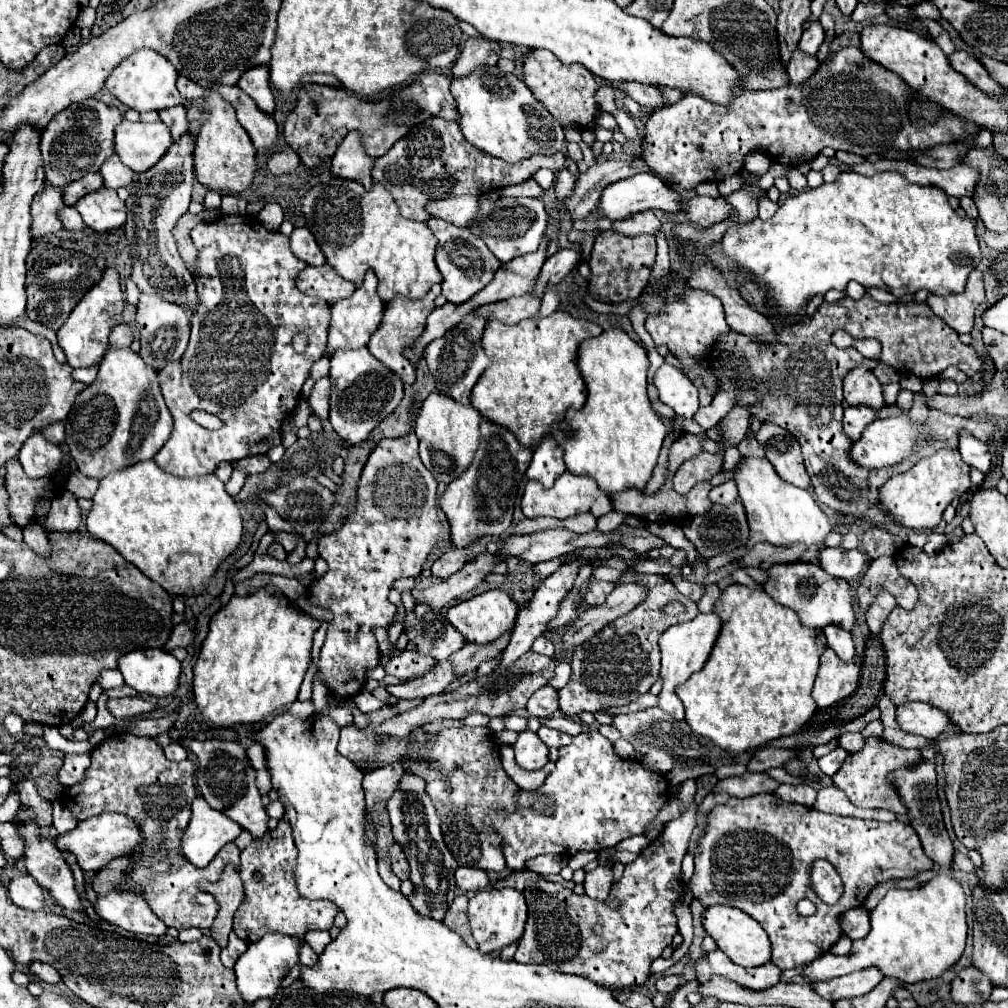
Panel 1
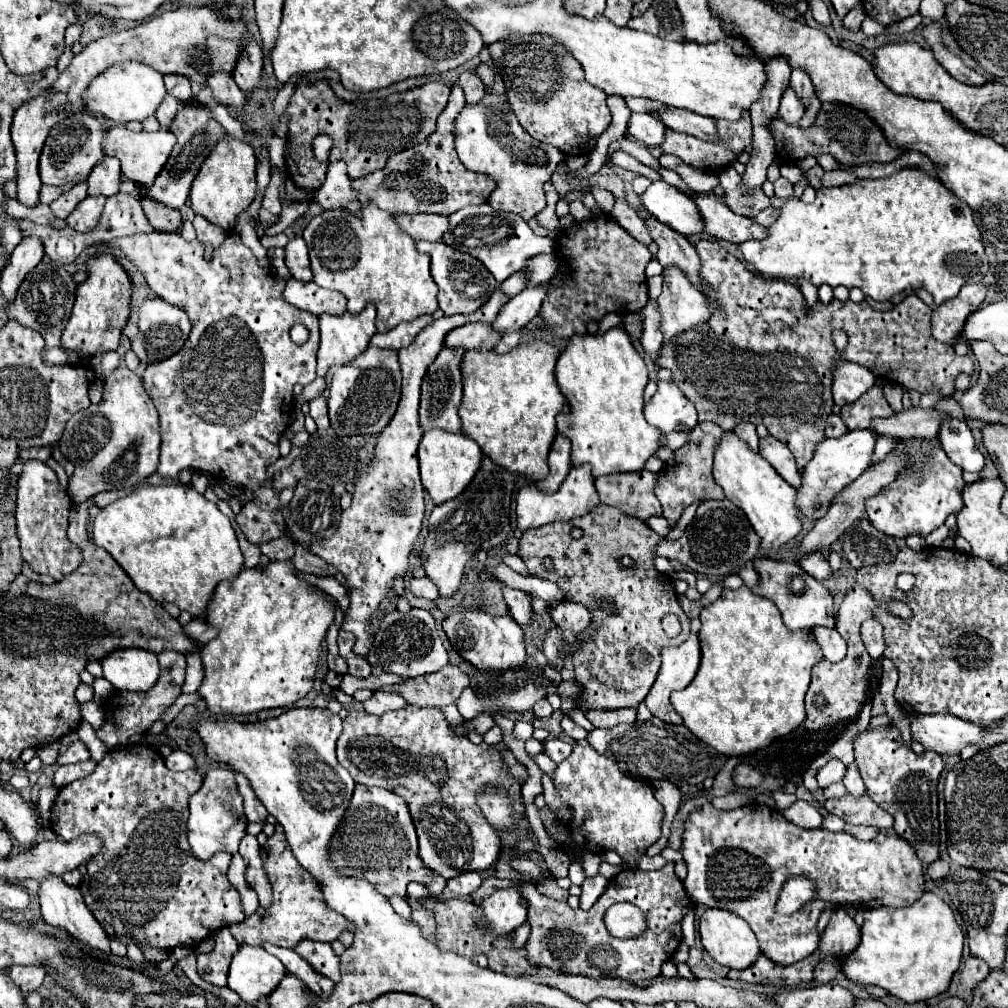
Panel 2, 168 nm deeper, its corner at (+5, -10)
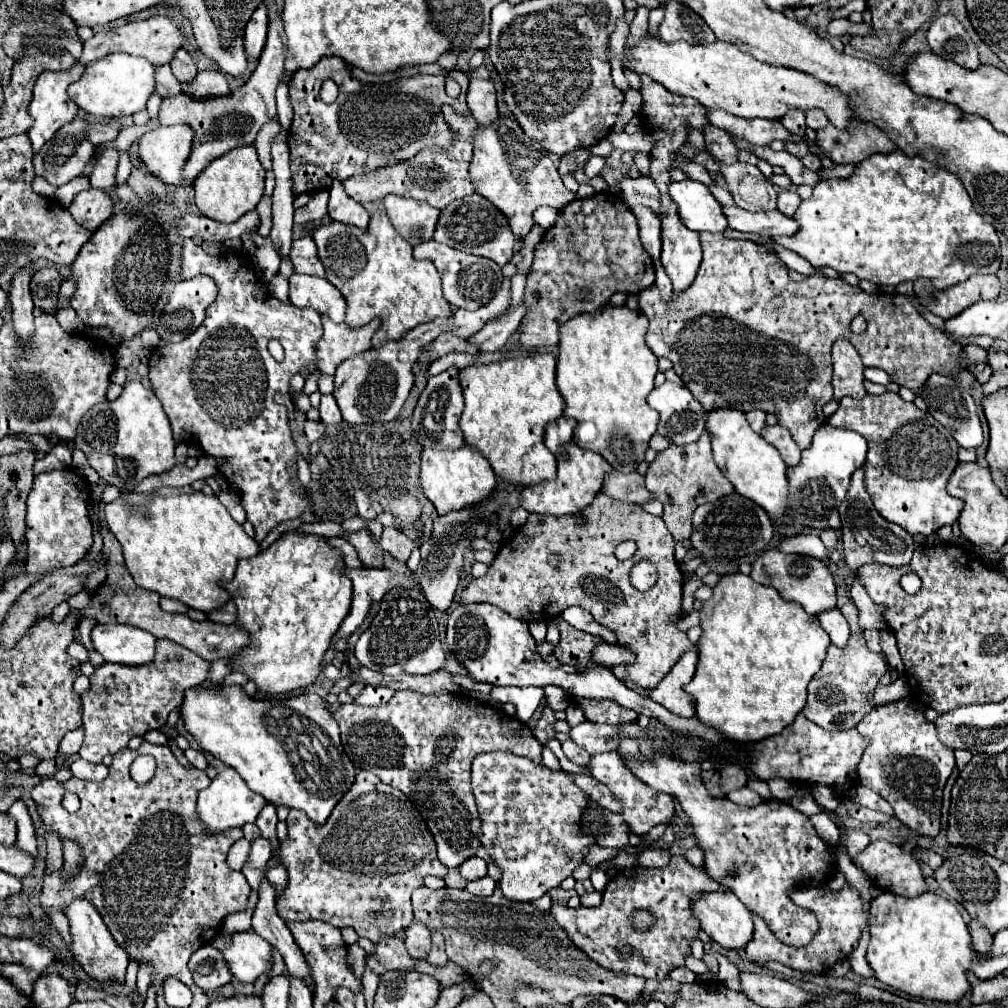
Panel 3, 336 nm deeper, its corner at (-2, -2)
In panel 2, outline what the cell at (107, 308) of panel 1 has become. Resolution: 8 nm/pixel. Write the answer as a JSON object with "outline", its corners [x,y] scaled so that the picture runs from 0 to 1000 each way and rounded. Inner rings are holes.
{"outline":[[[93,253],[87,259],[87,277],[77,283],[75,301],[69,318],[62,330],[62,344],[81,354],[97,352],[103,348],[115,348],[119,330],[127,320],[129,313],[129,277],[119,261],[111,253]]]}

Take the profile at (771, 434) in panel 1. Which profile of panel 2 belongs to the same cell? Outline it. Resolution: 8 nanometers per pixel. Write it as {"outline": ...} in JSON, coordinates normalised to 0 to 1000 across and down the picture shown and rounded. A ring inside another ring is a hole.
{"outline":[[[766,432],[754,436],[754,451],[764,459],[768,461],[770,469],[780,477],[784,479],[788,485],[794,485],[796,481],[796,473],[790,465],[790,457],[788,457],[788,451],[784,449],[784,445],[774,439],[772,436],[768,436]]]}

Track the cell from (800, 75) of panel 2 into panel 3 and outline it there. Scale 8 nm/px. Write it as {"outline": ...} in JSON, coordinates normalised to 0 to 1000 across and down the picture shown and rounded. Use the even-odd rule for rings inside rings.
{"outline":[[[807,108],[807,110],[801,112],[801,126],[803,126],[803,128],[811,130],[811,128],[816,128],[820,122],[822,122],[822,120],[820,120],[820,116],[818,116],[816,110]]]}

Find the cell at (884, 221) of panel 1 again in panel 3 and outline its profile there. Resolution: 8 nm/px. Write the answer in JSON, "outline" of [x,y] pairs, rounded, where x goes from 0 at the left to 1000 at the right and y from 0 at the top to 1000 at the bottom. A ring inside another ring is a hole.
{"outline":[[[894,148],[864,154],[848,166],[842,178],[818,178],[809,184],[807,193],[795,199],[787,213],[795,227],[787,235],[769,235],[767,239],[799,255],[807,265],[824,265],[830,271],[846,271],[868,283],[892,283],[920,275],[930,287],[939,287],[959,279],[967,271],[991,269],[991,235],[985,223],[967,211],[955,182],[938,168],[920,162],[914,156],[900,156]]]}

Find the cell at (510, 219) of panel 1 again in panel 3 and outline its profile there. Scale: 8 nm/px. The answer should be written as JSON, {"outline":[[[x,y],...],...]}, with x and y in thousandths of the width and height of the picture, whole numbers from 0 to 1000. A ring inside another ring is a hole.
{"outline":[[[473,191],[463,193],[455,199],[449,199],[441,207],[438,207],[430,237],[439,243],[445,243],[449,247],[489,257],[495,265],[505,261],[505,257],[509,255],[509,249],[511,249],[511,241],[513,241],[511,233],[507,231],[507,227],[503,223],[501,213],[491,203],[487,203],[487,199],[483,199],[481,195],[477,195]]]}

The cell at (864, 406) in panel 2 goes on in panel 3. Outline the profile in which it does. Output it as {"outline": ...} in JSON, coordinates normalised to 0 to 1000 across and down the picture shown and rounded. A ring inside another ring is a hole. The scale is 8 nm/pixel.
{"outline":[[[876,390],[876,392],[858,392],[856,396],[836,394],[832,398],[832,406],[820,416],[822,422],[836,424],[850,428],[852,432],[860,434],[862,449],[858,455],[858,485],[876,515],[894,521],[904,531],[924,531],[936,521],[945,521],[955,505],[955,497],[943,493],[939,489],[939,477],[949,463],[949,438],[928,418],[920,408],[910,406],[906,400],[896,398],[890,390]]]}

